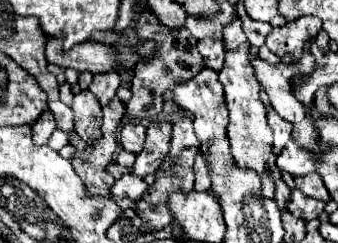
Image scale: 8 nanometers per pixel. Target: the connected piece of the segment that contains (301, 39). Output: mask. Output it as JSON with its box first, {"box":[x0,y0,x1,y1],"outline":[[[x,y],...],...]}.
{"box":[266,16,322,58],"outline":[[[302,16],[300,20],[274,28],[266,36],[266,46],[278,56],[292,52],[294,58],[300,58],[304,42],[316,36],[320,30],[322,30],[322,22],[316,16]]]}

